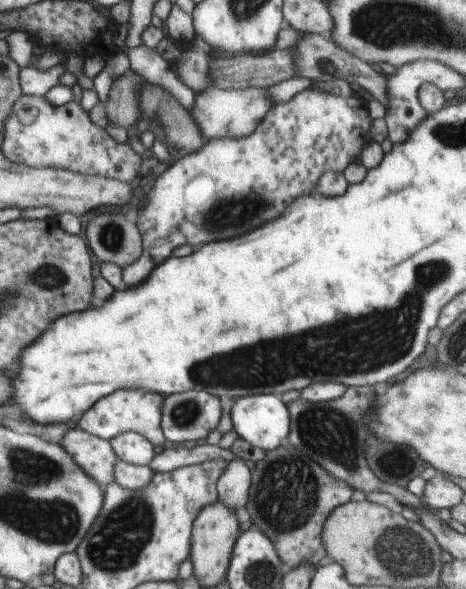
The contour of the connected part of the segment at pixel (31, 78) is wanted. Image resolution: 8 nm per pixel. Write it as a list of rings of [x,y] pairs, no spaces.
[[[65,60],[58,66],[49,68],[48,71],[39,71],[33,66],[20,68],[20,88],[28,96],[45,96],[45,93],[59,83],[63,73]]]

